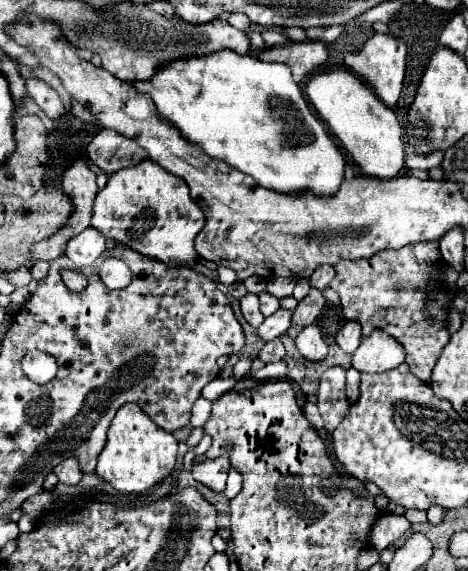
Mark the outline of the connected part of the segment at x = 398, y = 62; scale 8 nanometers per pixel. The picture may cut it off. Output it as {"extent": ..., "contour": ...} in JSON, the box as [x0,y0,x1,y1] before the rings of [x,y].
{"extent":[345,35,407,107],"contour":[[[373,35],[361,53],[355,53],[355,55],[347,55],[345,59],[345,65],[347,69],[361,77],[361,81],[365,81],[373,91],[375,95],[387,105],[387,107],[395,107],[397,105],[397,99],[401,95],[401,89],[403,89],[403,79],[405,79],[405,57],[407,57],[407,47],[401,39],[395,39],[395,37],[389,37],[389,35]]]}

